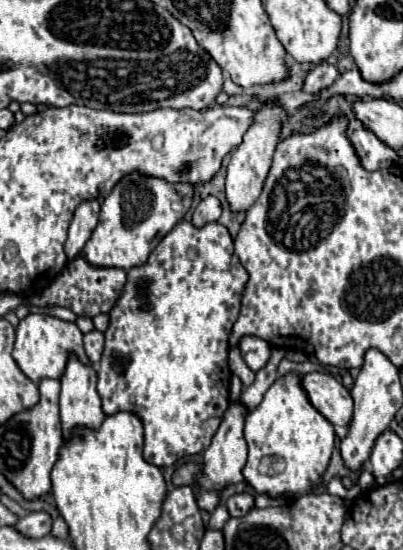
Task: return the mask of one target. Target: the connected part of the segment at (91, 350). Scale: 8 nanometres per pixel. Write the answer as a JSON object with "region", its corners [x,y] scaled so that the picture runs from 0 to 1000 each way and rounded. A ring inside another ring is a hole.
{"region":[[[223,602],[208,609],[208,635],[218,653],[228,656],[228,664],[243,667],[243,653],[253,649],[253,631],[258,631],[258,605],[248,602]]]}

